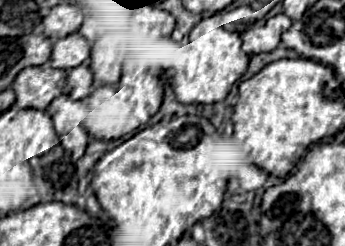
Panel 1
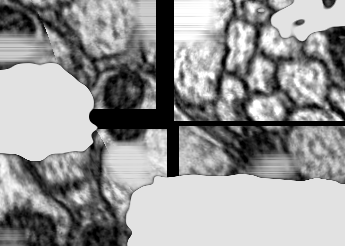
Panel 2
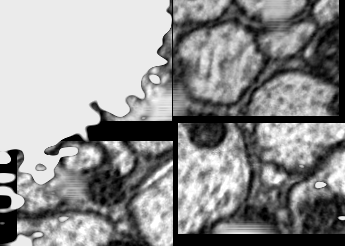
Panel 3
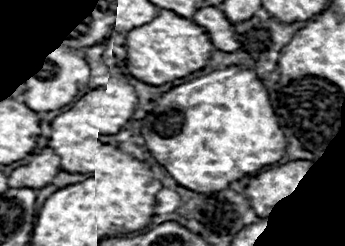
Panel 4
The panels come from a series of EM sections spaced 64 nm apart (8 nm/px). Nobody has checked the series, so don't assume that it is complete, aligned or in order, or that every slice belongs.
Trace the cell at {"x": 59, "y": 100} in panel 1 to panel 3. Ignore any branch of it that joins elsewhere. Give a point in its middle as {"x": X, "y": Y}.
{"x": 83, "y": 157}

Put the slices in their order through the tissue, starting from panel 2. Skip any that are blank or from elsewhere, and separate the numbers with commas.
2, 3, 4, 1

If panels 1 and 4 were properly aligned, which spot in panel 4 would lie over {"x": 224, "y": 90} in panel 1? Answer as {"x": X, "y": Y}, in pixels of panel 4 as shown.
{"x": 106, "y": 130}

